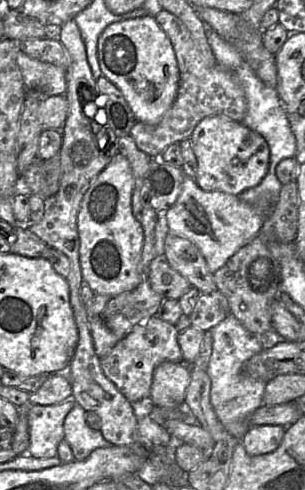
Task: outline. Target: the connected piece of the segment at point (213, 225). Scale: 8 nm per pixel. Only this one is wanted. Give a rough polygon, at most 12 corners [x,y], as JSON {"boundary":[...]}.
{"boundary":[[185,177],[163,214],[211,273],[255,238],[265,213]]}

